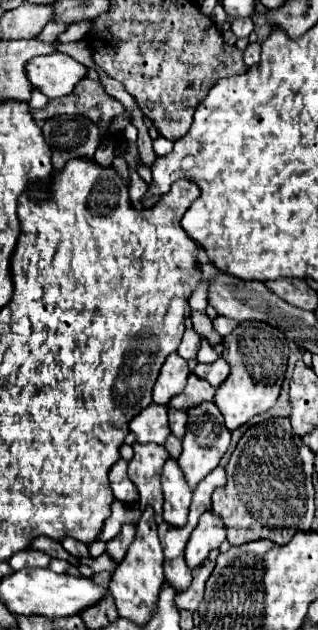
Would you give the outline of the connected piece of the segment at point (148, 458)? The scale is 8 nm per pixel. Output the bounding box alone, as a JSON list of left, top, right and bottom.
[129,444,169,516]

